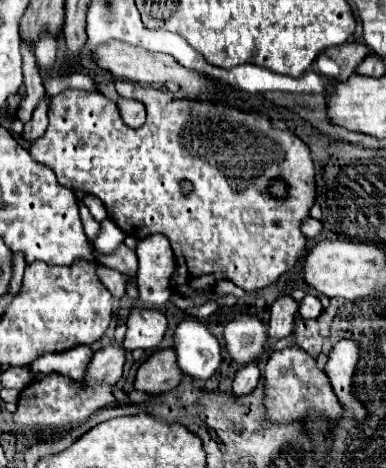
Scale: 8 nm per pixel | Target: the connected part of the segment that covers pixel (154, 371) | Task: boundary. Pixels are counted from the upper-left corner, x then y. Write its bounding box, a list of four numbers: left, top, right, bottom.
[136,348,184,392]

